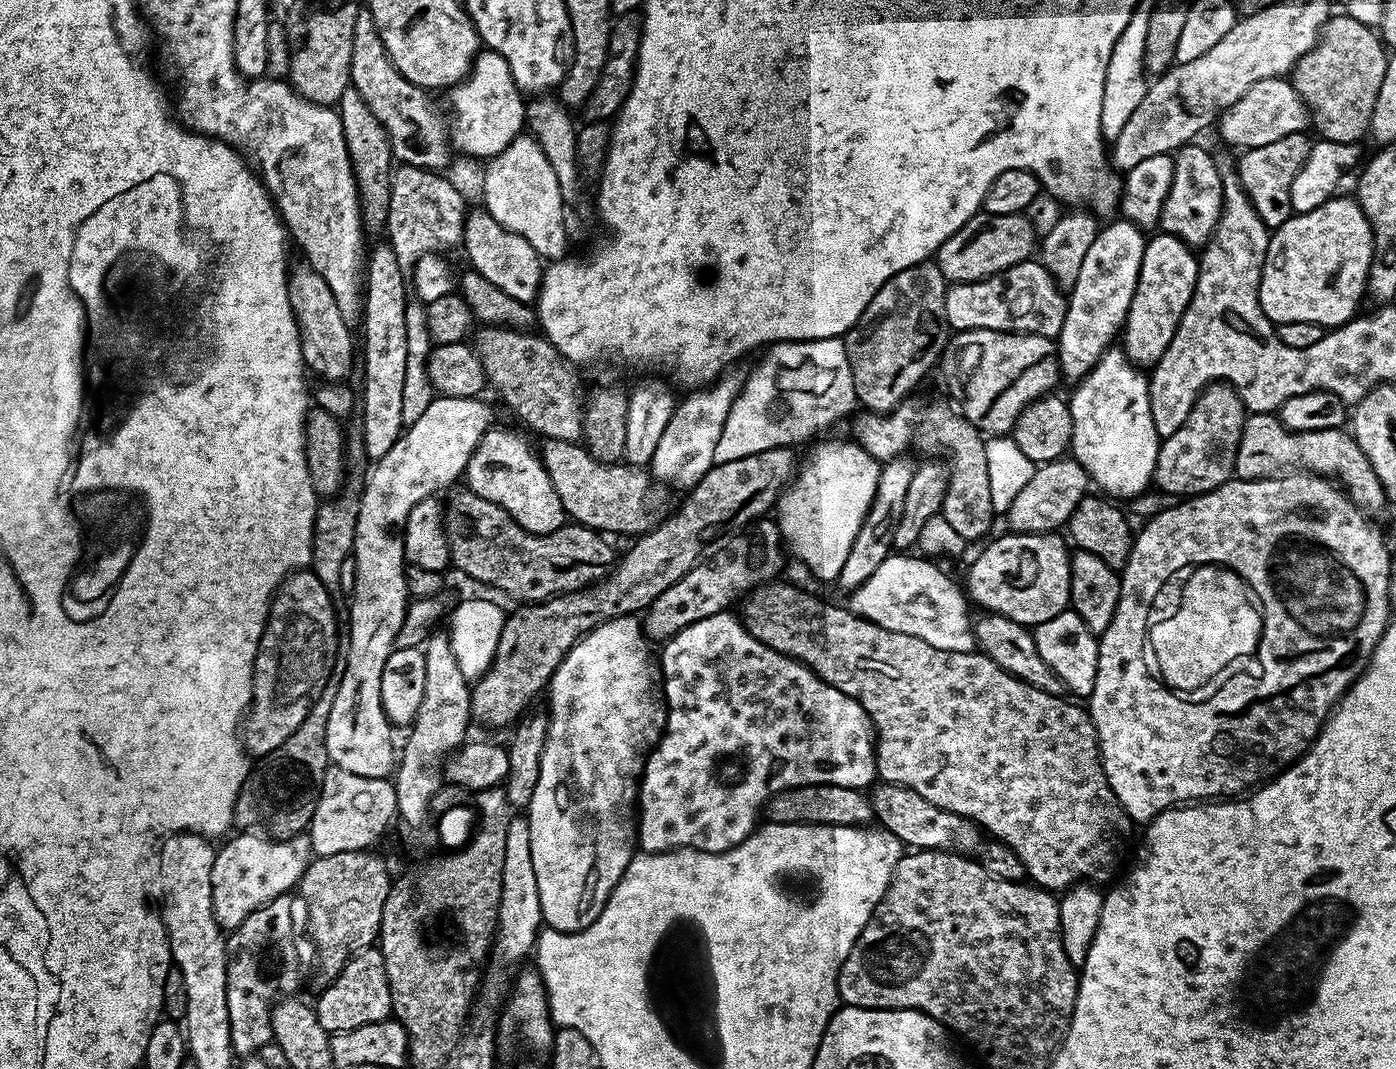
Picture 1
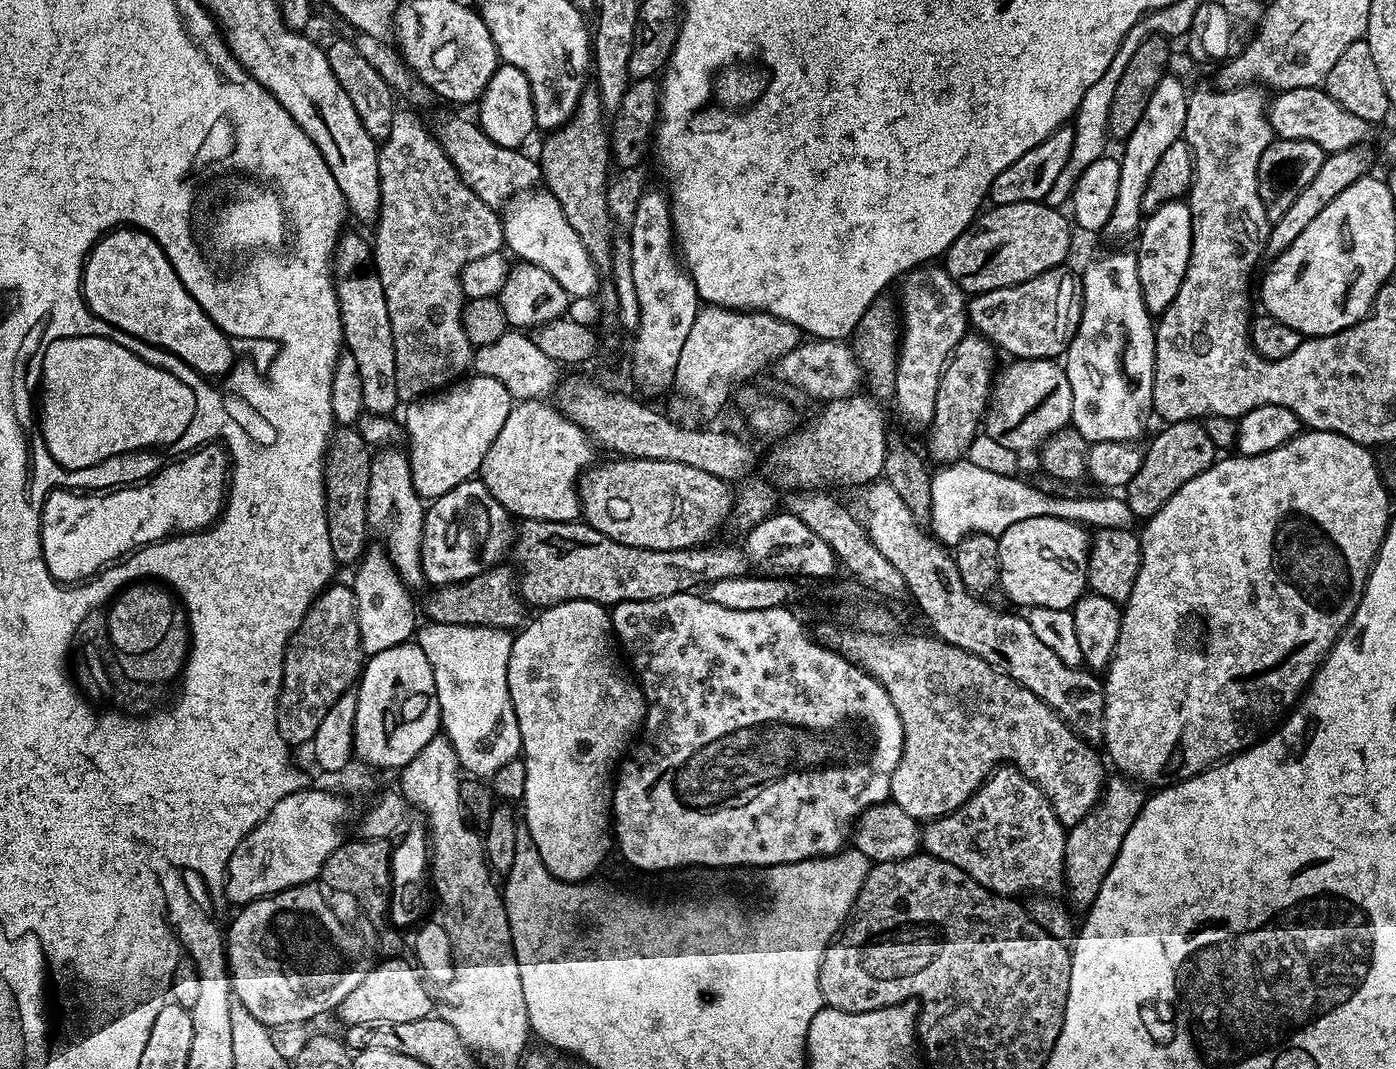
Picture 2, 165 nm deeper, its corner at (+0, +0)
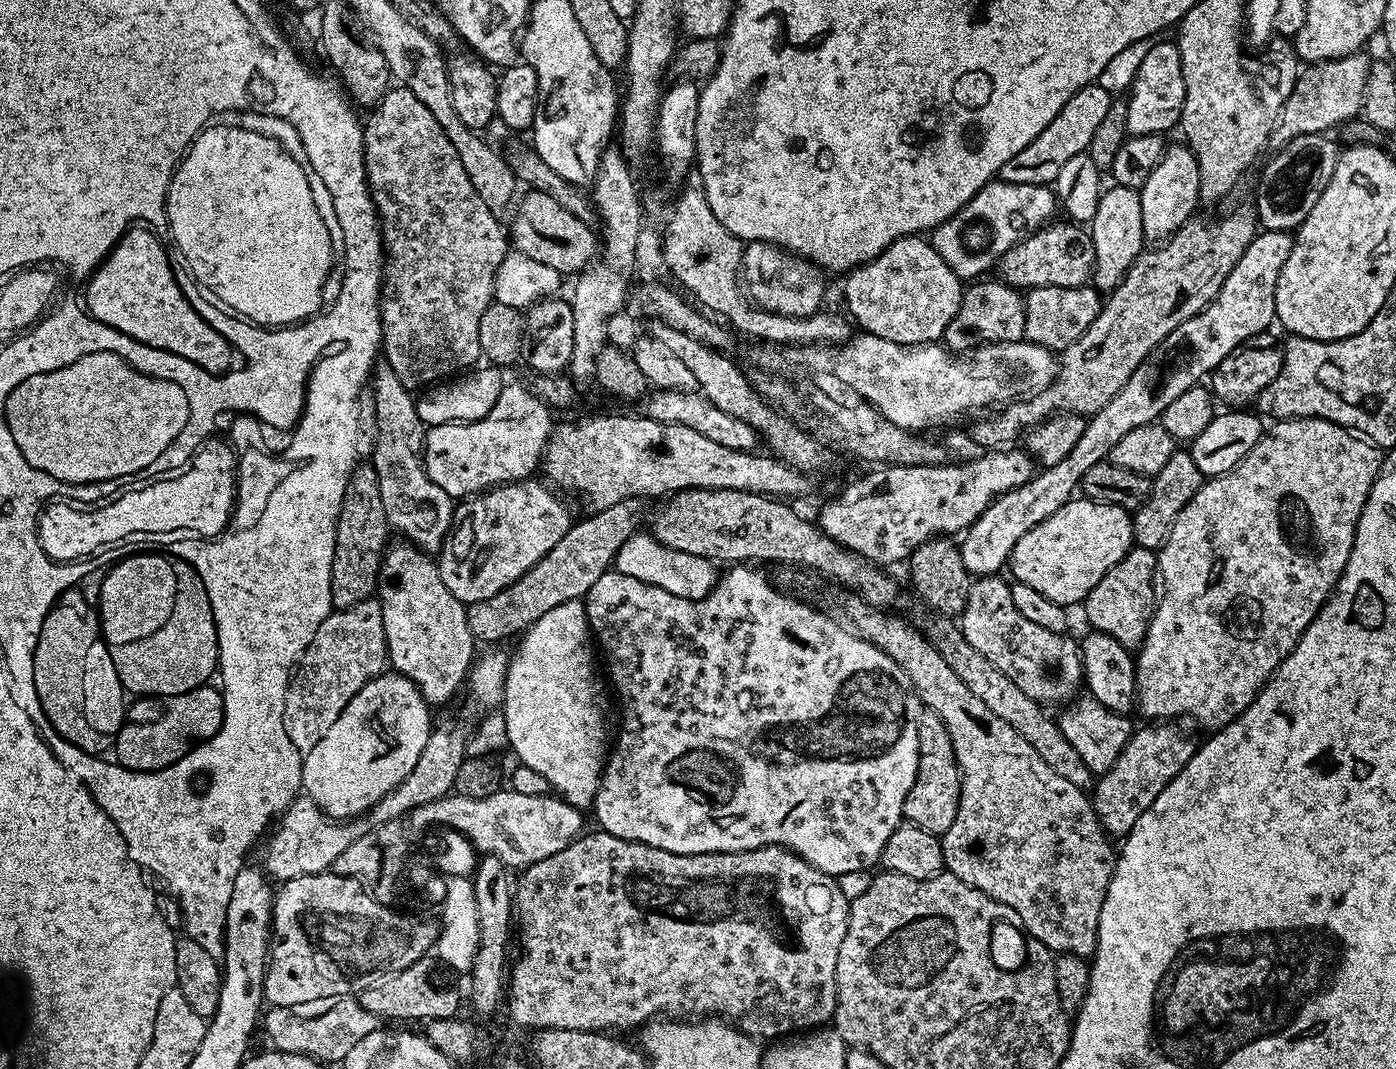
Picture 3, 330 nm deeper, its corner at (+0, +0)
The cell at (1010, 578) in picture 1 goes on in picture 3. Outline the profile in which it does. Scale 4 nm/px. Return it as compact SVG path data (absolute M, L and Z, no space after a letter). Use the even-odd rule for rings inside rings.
M1073 498L1058 510L1054 510L1054 514L1046 518L1046 522L1038 522L1034 530L1018 538L1018 546L1014 546L1010 561L1011 579L1038 590L1050 602L1063 606L1079 605L1090 594L1090 590L1094 590L1094 586L1102 582L1106 570L1122 562L1124 555L1133 548L1132 522L1133 517L1122 506L1099 504L1087 498Z

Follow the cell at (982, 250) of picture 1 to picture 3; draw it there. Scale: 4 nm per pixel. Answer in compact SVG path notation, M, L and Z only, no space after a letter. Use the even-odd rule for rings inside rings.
M1056 223L1040 228L1003 256L998 265L998 274L1003 283L1012 288L1031 290L1046 285L1081 288L1091 281L1096 264L1091 235L1077 223Z

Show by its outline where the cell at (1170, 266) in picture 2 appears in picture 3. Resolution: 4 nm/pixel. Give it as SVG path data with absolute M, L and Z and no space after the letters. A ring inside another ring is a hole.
M1183 143L1165 147L1164 156L1150 170L1150 178L1138 190L1142 202L1142 230L1145 241L1163 242L1173 236L1187 220L1193 219L1200 199L1200 175L1194 154Z

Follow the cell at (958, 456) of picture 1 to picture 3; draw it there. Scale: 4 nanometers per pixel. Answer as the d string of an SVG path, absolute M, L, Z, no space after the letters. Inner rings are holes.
M1003 575L981 576L972 580L972 585L966 598L964 611L958 617L958 623L966 642L986 658L999 672L1006 674L1026 698L1034 698L1034 702L1045 706L1051 704L1067 705L1076 699L1084 683L1084 667L1080 657L1079 643L1069 637L1070 635L1063 632L1054 633L1052 630L1046 630L1038 622L1030 622L1030 619L1024 618L1018 612L1017 606L1011 598L1010 584L1007 579L1003 580Z

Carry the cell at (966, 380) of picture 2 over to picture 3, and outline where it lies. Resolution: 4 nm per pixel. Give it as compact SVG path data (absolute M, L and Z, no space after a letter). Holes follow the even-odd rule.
M992 278L969 283L963 289L958 314L954 314L954 318L950 318L950 326L946 326L942 337L943 343L953 353L964 354L977 345L1014 343L1024 340L1026 310L1021 289L1012 288L996 278L988 279Z

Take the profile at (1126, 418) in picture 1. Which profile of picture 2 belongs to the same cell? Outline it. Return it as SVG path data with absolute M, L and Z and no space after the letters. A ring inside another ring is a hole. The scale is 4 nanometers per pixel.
M1135 251L1128 252L1108 252L1105 256L1100 256L1097 260L1092 260L1082 272L1082 303L1080 305L1080 321L1078 330L1070 342L1066 355L1062 360L1062 367L1066 378L1070 378L1070 394L1074 394L1074 410L1072 411L1071 427L1082 434L1082 438L1088 440L1089 445L1098 442L1126 442L1131 444L1139 441L1140 435L1144 432L1144 427L1148 424L1148 416L1152 412L1152 379L1156 369L1156 330L1154 327L1153 313L1148 311L1146 302L1142 298L1142 286L1138 282L1138 266L1136 265Z

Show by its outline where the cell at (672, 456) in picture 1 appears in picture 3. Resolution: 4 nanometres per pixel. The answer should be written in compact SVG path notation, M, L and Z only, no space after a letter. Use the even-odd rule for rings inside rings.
M749 241L744 248L741 279L748 298L757 307L784 317L810 317L821 309L826 292L823 269L779 245Z

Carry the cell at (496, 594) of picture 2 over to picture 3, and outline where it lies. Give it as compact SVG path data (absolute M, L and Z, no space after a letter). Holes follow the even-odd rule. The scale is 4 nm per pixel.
M640 498L614 502L614 506L606 506L606 510L585 515L585 520L577 519L573 522L570 530L566 530L566 534L562 534L562 538L558 538L554 550L550 550L550 554L546 554L530 570L526 570L526 574L522 574L522 578L518 578L513 584L506 586L506 590L502 590L498 594L488 596L476 604L467 605L468 621L473 637L480 642L506 640L510 636L519 637L527 632L529 626L534 622L538 622L538 618L542 618L542 614L554 610L554 606L562 606L562 602L571 600L583 600L587 596L590 586L594 586L594 582L598 582L598 578L602 578L602 574L613 567L618 550L631 536L636 535L638 529L643 525L640 524L643 520L645 523L644 504L645 501Z

